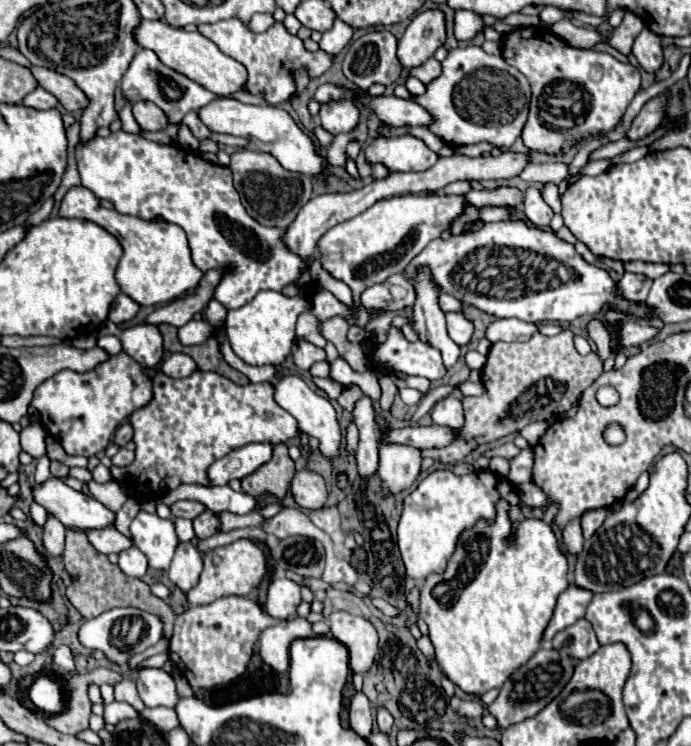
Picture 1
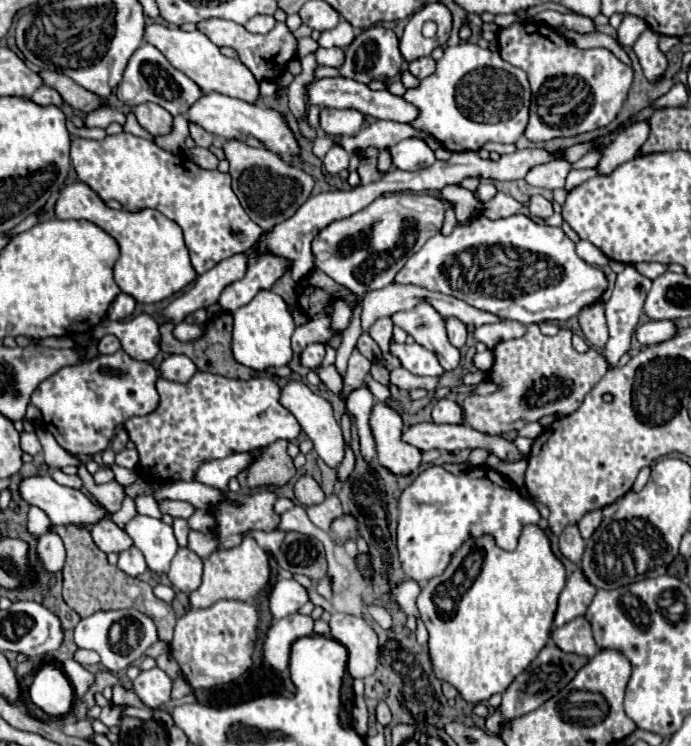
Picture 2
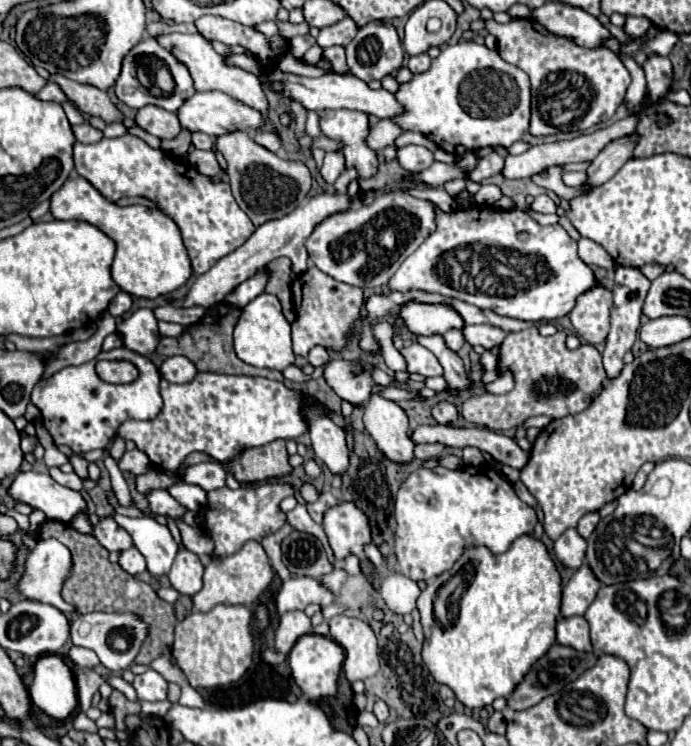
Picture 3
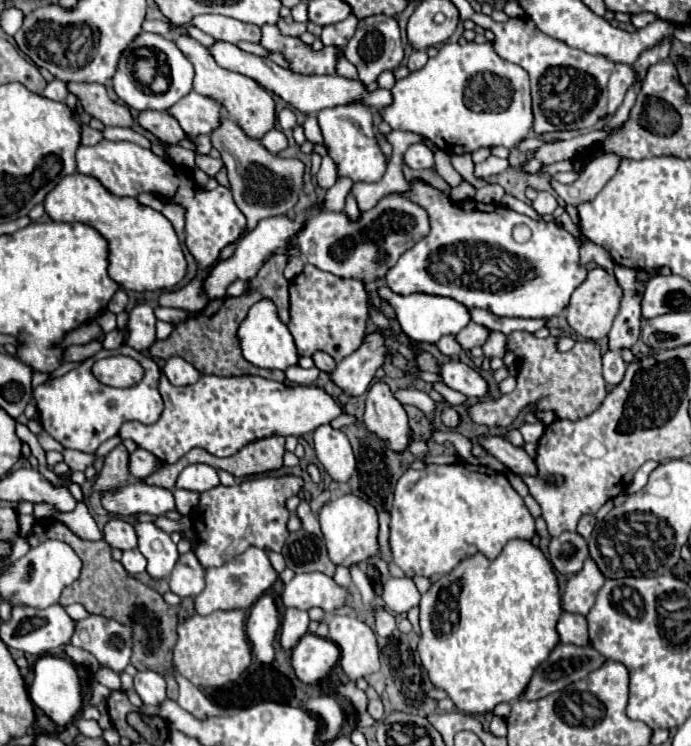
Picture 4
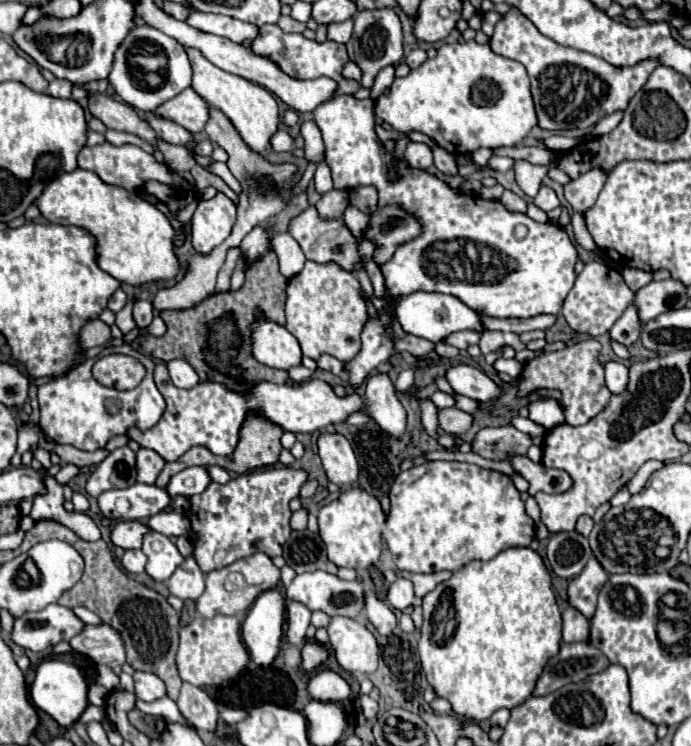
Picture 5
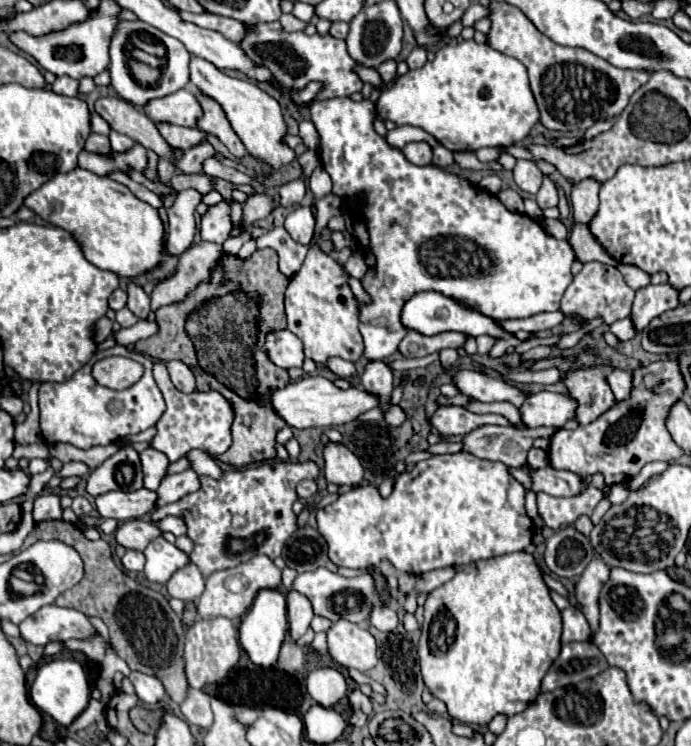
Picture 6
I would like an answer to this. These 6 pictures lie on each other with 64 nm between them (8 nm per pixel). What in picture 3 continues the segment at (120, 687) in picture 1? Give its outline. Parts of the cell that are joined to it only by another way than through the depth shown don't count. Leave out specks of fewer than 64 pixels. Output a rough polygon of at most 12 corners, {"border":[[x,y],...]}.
{"border":[[112,690],[108,702],[116,730],[126,730],[124,718],[138,714],[140,704],[128,702],[118,690]]}

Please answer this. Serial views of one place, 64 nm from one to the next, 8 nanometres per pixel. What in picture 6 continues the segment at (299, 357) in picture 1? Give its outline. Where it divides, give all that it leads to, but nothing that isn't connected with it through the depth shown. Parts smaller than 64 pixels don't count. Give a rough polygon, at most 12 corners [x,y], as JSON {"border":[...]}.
{"border":[[330,358],[326,366],[340,378],[358,376],[358,366],[350,360]]}

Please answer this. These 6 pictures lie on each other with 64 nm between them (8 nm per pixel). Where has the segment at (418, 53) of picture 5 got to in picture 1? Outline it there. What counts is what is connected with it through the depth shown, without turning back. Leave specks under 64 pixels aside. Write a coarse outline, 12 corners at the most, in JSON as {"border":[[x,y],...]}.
{"border":[[428,58],[424,64],[410,68],[410,74],[422,84],[440,76],[440,62]]}

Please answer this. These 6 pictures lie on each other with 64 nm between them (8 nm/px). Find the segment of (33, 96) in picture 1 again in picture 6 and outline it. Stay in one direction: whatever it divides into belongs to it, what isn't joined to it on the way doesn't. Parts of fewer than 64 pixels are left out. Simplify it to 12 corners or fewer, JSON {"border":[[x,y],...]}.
{"border":[[60,76],[52,90],[64,96],[78,94],[78,80]]}

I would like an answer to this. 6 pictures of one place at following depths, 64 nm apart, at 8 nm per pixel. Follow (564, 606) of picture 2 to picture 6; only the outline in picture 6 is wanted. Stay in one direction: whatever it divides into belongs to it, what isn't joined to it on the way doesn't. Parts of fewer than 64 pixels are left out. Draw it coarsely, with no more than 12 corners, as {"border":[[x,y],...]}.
{"border":[[594,558],[576,584],[576,598],[596,634],[598,594],[610,566]]}

